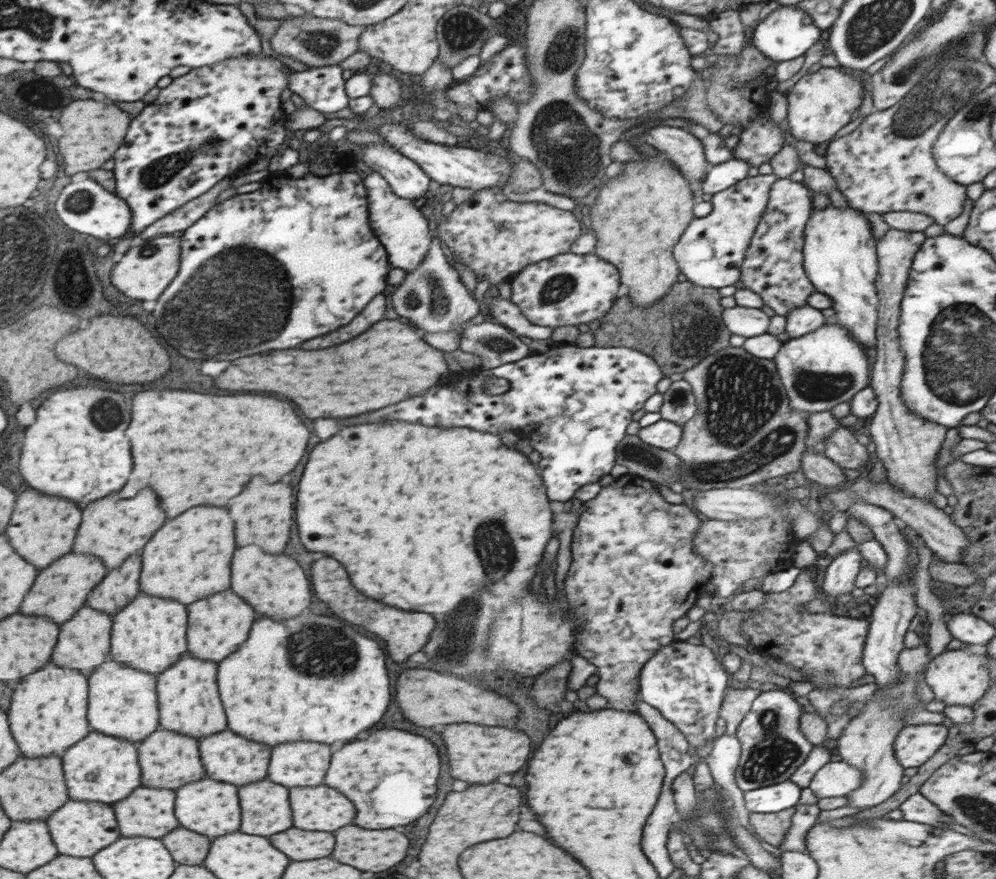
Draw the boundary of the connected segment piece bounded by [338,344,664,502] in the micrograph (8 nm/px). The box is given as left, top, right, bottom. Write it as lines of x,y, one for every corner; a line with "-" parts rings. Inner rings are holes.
576,344
551,345
544,353
534,353
516,362
509,362
491,369
479,369
456,383
456,378
444,380
446,384
436,384
422,396
414,396
404,400
402,404
382,408
378,412
354,416
348,420
338,422
340,426
346,424
366,424
366,420
382,422
382,420
402,420
412,424
424,426
440,426
440,428
472,428
474,430
499,435
505,430
511,430
519,437
530,440
533,450
540,453
542,460
537,465
540,479
550,500
565,502
575,496
581,486
599,482
600,478
610,475
616,465
618,444
626,437
627,426
632,422
635,412
644,407
645,402
656,394
657,384
664,378
664,374
657,362
647,354
626,347
591,346
578,347
-
485,376
504,378
509,389
504,395
488,396
483,389

